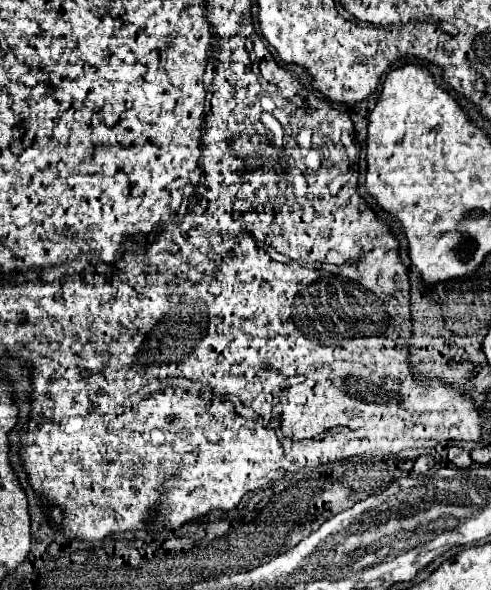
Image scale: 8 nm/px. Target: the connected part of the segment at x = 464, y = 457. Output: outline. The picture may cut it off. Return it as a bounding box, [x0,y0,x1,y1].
[449,447,471,467]

